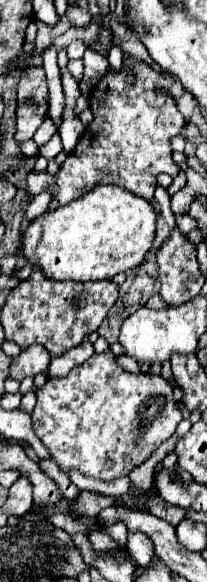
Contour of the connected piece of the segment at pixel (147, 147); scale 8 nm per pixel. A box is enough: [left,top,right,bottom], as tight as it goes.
[27,53,187,205]

